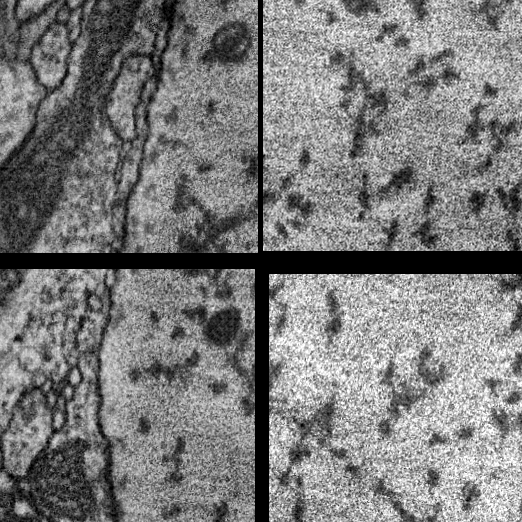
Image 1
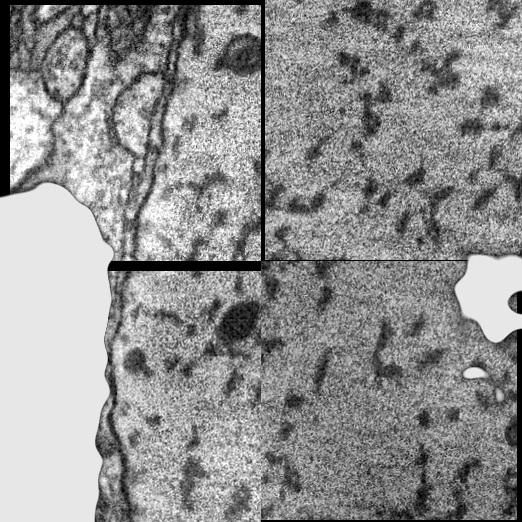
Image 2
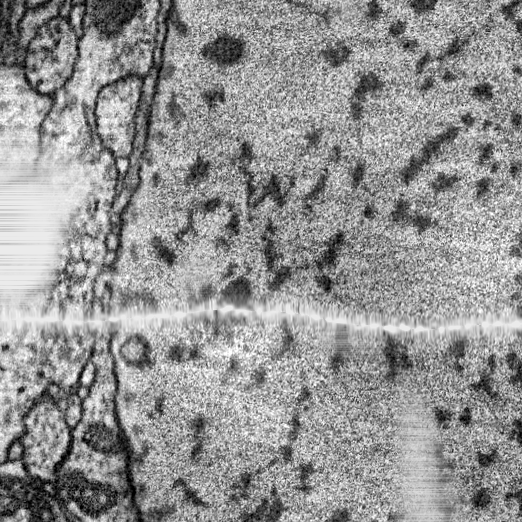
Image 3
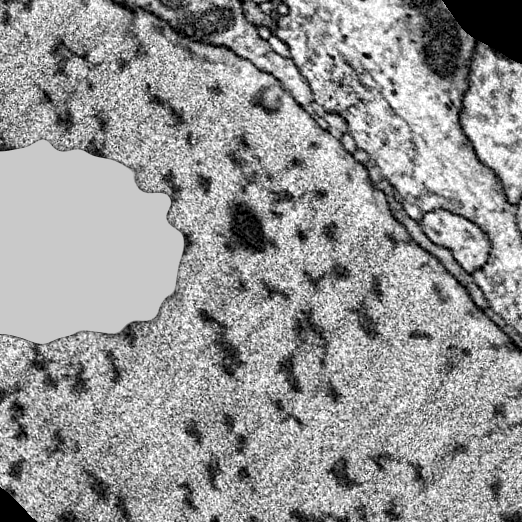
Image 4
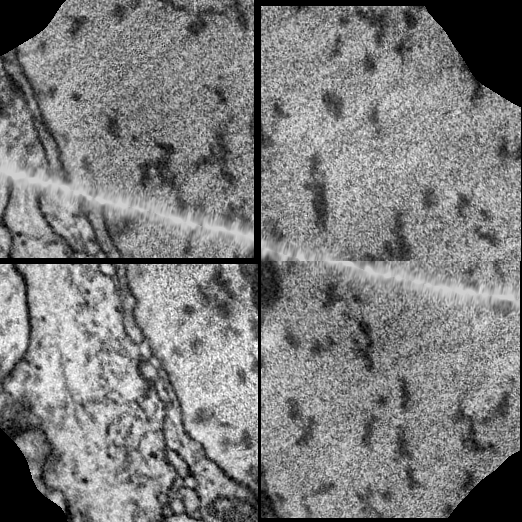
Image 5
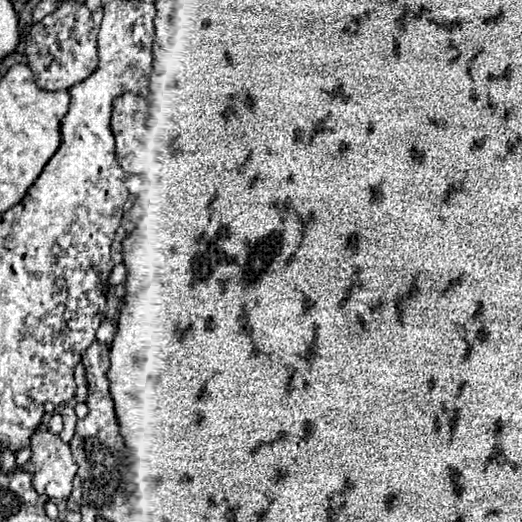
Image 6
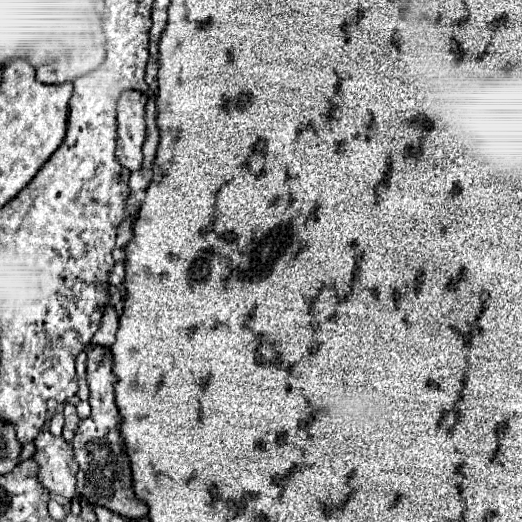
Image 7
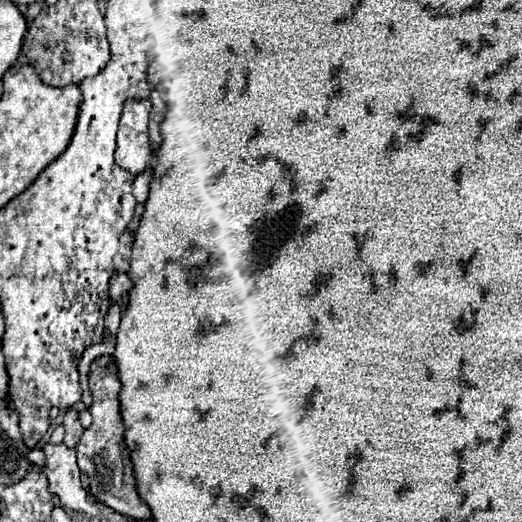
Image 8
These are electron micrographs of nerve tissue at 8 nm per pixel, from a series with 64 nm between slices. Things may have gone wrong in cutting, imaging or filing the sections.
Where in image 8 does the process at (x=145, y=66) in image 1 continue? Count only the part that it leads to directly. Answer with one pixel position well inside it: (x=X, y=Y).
(x=133, y=155)

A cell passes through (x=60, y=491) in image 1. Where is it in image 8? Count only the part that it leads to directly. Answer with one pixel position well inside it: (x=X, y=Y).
(x=104, y=457)

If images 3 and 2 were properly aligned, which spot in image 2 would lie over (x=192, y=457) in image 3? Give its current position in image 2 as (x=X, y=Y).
(x=190, y=467)

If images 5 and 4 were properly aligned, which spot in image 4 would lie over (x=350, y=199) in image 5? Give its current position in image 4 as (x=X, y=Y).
(x=192, y=355)

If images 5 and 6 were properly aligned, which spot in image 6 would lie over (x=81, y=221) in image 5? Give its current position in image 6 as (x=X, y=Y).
(x=136, y=136)

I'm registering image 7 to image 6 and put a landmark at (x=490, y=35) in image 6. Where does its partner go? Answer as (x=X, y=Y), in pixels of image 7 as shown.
(x=490, y=40)

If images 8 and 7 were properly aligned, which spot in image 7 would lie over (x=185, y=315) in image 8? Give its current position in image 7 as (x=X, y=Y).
(x=183, y=311)

